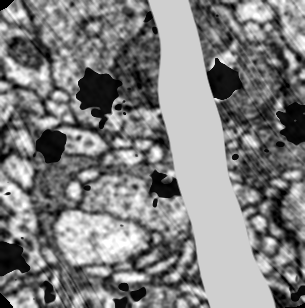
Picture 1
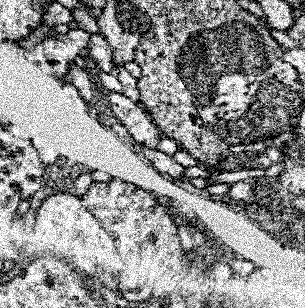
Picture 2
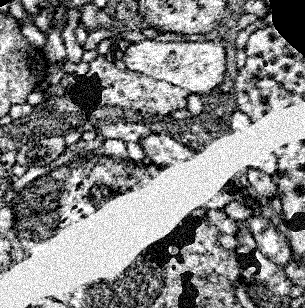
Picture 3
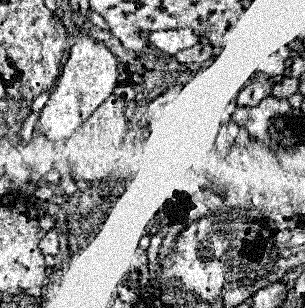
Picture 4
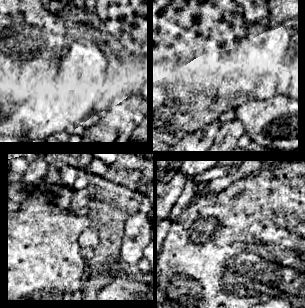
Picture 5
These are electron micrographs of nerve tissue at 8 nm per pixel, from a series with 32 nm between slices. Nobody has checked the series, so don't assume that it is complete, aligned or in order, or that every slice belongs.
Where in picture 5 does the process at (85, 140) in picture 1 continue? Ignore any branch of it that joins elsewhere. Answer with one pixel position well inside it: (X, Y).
(195, 146)

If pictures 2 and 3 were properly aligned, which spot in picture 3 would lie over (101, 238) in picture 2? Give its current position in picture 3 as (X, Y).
(157, 73)

